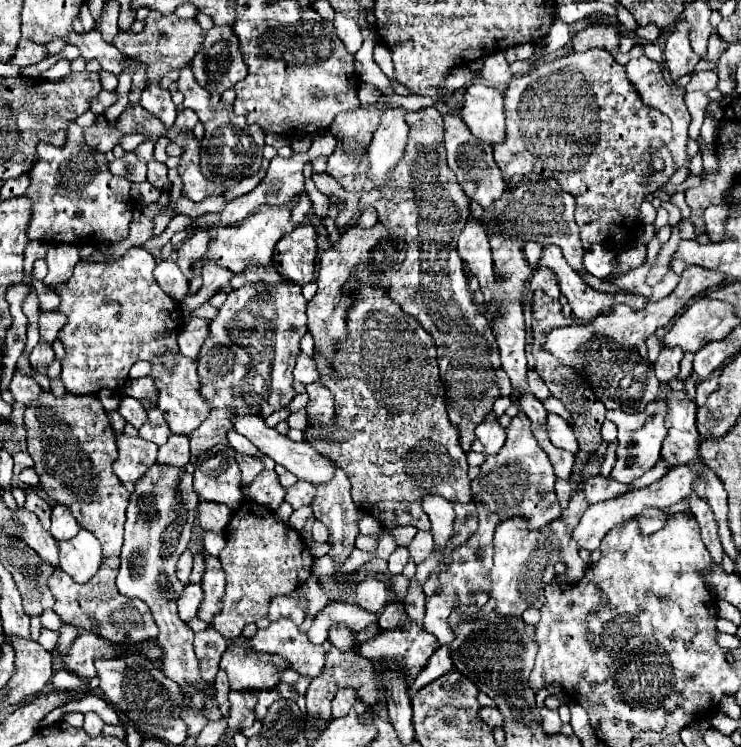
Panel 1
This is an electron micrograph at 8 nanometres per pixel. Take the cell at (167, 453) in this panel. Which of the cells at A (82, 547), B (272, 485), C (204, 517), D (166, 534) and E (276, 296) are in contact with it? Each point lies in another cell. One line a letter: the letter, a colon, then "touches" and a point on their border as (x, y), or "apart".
A: apart
B: apart
C: apart
D: touches (170, 465)
E: touches (189, 444)

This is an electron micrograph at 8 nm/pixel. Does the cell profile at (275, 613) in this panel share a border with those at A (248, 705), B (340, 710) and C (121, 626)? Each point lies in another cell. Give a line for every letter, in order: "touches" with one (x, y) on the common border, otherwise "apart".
A: apart
B: apart
C: apart

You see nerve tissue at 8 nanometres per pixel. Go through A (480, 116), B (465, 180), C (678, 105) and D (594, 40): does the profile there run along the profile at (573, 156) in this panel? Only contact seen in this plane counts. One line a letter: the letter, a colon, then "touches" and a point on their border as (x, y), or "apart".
A: touches (505, 121)
B: touches (497, 164)
C: touches (656, 109)
D: touches (594, 47)

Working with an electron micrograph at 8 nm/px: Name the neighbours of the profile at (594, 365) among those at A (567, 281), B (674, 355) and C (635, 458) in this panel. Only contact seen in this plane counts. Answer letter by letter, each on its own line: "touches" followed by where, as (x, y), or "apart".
A: touches (617, 306)
B: touches (655, 374)
C: touches (632, 412)

